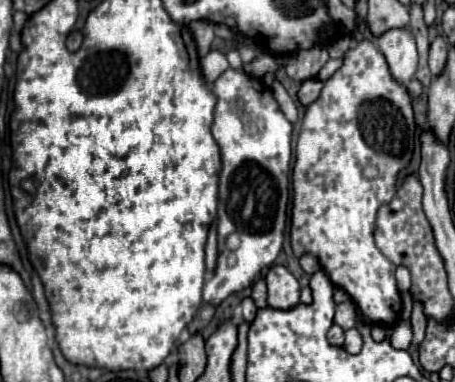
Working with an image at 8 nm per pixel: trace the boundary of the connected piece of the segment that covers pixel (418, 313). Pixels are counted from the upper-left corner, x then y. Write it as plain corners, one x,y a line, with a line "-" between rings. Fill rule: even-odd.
421,302
413,304
413,314
411,314
411,330
413,330
413,340
411,346
419,346
421,340
425,338
425,326
427,326
427,318
423,314
423,306

